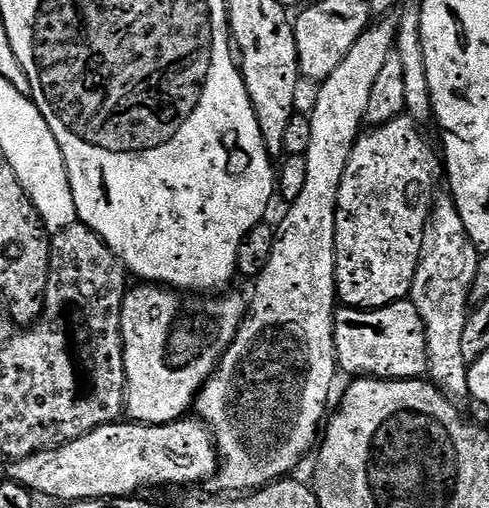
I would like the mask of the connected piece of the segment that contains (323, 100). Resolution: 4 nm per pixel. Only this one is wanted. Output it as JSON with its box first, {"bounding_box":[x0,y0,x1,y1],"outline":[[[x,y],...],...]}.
{"bounding_box":[196,16,398,492],"outline":[[[393,16],[374,21],[359,36],[359,40],[351,44],[351,52],[343,56],[343,64],[339,64],[339,68],[335,68],[335,72],[331,72],[331,76],[320,83],[318,90],[321,91],[313,102],[313,114],[308,115],[311,148],[307,148],[303,155],[307,164],[307,180],[303,183],[303,192],[299,192],[294,202],[288,203],[286,210],[289,211],[281,226],[276,227],[277,239],[271,252],[271,261],[255,280],[254,286],[257,287],[253,290],[253,298],[251,294],[247,313],[235,340],[221,357],[216,370],[205,381],[205,387],[197,394],[196,417],[204,423],[217,443],[219,461],[215,483],[221,489],[218,491],[252,492],[292,475],[301,457],[309,449],[314,449],[319,431],[326,421],[325,409],[329,406],[329,393],[333,390],[333,381],[339,378],[333,327],[333,316],[339,309],[335,260],[339,184],[343,180],[343,172],[347,168],[353,146],[366,125],[365,113],[371,88],[383,64],[394,57],[398,25],[398,19]]]}

